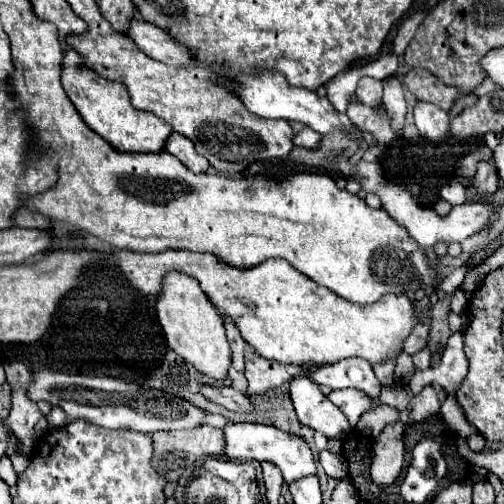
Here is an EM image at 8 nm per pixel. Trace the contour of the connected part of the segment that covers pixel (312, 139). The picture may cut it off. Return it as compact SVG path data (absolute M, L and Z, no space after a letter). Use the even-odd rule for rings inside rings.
M305 127L303 131L299 131L299 133L295 135L293 143L295 143L295 145L299 145L299 147L307 147L307 149L313 149L313 147L317 145L317 141L319 141L319 139L321 139L321 135L319 135L319 133L315 133L313 129Z

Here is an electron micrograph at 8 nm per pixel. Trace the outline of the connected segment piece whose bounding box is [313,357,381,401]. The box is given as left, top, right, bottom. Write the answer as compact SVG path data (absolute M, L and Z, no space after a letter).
M359 357L343 359L343 361L339 361L339 363L319 367L319 369L313 373L313 379L315 379L319 385L331 387L333 391L335 391L335 389L343 389L343 387L359 389L359 391L363 391L367 397L371 397L373 401L375 401L375 399L379 397L379 393L381 393L381 383L377 381L377 377L375 377L375 373L373 373L373 367L371 367L365 359L359 359Z

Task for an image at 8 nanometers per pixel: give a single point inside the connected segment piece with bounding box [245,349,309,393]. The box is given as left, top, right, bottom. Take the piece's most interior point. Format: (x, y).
(262, 374)

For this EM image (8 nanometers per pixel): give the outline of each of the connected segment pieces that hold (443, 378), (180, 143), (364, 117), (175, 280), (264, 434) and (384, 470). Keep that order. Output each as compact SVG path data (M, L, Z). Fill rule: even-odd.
M455 333L447 341L441 365L437 369L417 371L409 385L415 393L419 393L425 385L441 385L447 393L453 395L465 375L467 375L467 359L463 353L463 339L461 333Z
M171 133L167 137L167 143L163 147L163 151L175 155L187 169L191 169L193 173L205 173L209 169L209 163L207 159L203 159L197 151L195 151L195 145L191 139L179 135L179 133Z
M349 103L347 117L351 117L351 123L355 127L371 133L383 149L397 139L397 133L391 129L391 117L385 109L379 111L363 103Z
M179 271L167 273L167 277L163 277L163 289L159 293L159 299L155 301L155 311L167 343L179 357L193 363L197 371L203 371L209 377L223 379L227 375L231 351L225 337L223 319L219 317L215 305L211 305L211 301L207 301L207 295L203 295L203 291L199 289L199 281Z
M227 423L225 429L225 453L231 457L231 459L255 459L255 461L271 461L275 463L281 473L283 473L283 479L287 483L291 481L299 481L303 477L309 477L309 475L315 475L317 473L317 463L315 463L315 457L313 457L313 451L311 447L307 445L305 439L301 437L295 437L291 433L283 433L271 425L259 425L259 423Z
M393 425L385 429L379 435L379 443L373 451L373 463L371 463L371 479L379 485L389 485L393 483L403 467L403 425Z

